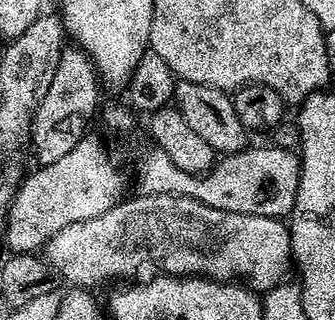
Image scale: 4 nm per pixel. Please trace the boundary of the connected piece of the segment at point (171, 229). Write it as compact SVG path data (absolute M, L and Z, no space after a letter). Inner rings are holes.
M138 194L133 196L134 198L127 197L125 200L116 203L112 209L108 212L104 212L104 216L96 216L92 220L80 220L80 224L70 224L68 228L62 228L60 232L56 232L56 236L52 236L52 240L48 240L44 247L44 257L50 266L53 268L55 274L58 275L59 279L65 280L66 278L71 287L81 287L81 288L93 288L92 286L98 286L101 282L114 282L117 278L134 278L130 280L138 280L143 276L197 276L200 278L212 278L215 282L232 282L237 280L239 283L245 284L250 287L251 290L255 292L265 292L272 289L273 286L278 286L281 282L287 281L289 272L292 270L292 255L290 253L290 228L289 225L281 218L269 218L268 216L252 216L251 214L241 214L240 212L224 212L220 208L210 208L208 204L200 204L200 200L192 200L188 196L176 196L175 194Z

